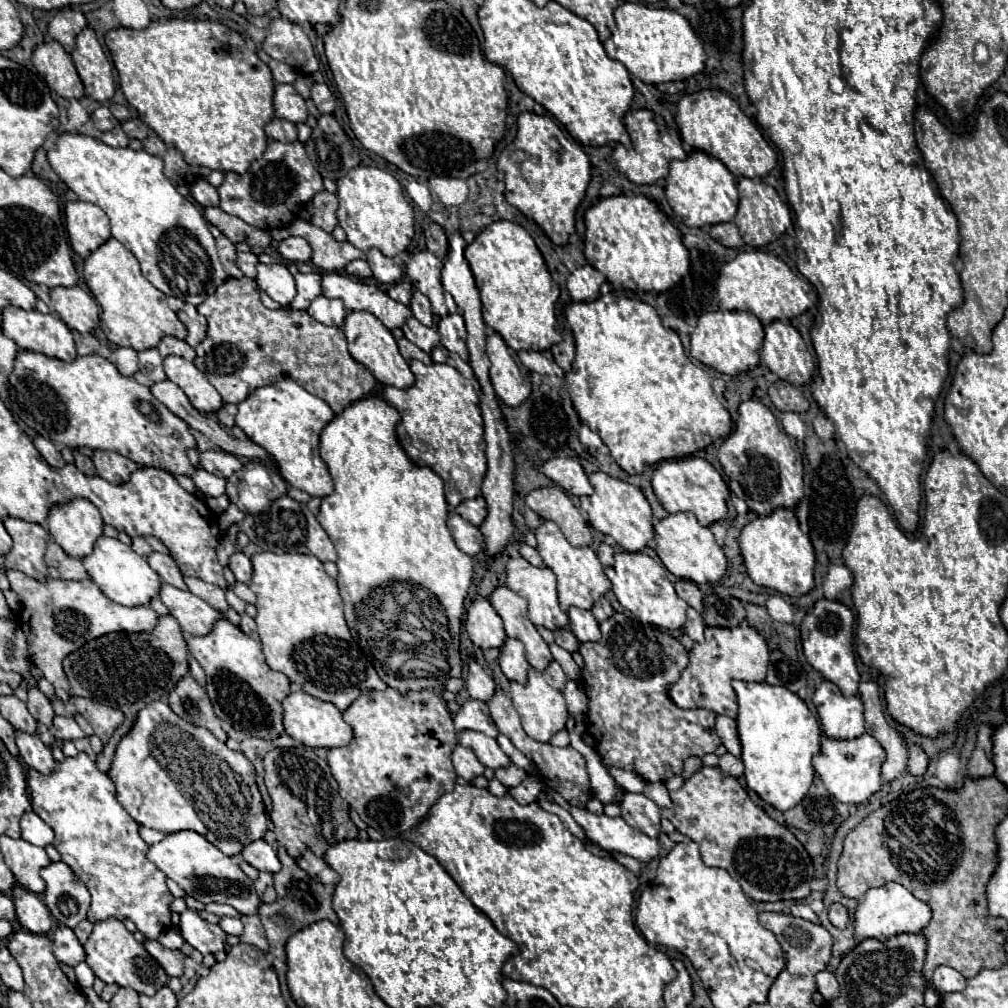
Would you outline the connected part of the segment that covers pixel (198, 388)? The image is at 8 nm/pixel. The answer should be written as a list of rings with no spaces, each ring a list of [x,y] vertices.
[[[169,355],[163,361],[163,369],[167,379],[177,383],[185,395],[189,397],[191,405],[201,413],[217,413],[223,407],[223,399],[217,389],[209,383],[207,375],[199,371],[193,363],[185,361],[183,357]]]

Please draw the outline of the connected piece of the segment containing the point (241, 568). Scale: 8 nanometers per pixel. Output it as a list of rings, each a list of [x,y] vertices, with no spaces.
[[[241,551],[233,553],[231,559],[229,559],[229,567],[231,567],[231,571],[235,573],[235,579],[237,579],[237,581],[241,581],[241,583],[245,583],[245,585],[251,581],[253,565],[251,565],[251,559],[249,559],[245,553],[241,553]]]

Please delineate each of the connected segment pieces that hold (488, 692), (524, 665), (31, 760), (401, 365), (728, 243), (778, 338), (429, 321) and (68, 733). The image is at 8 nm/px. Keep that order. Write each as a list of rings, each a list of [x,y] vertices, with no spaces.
[[[473,655],[471,661],[469,661],[465,683],[467,683],[467,691],[473,699],[489,701],[489,697],[495,693],[495,681],[485,673],[477,655]]]
[[[517,639],[505,641],[505,645],[501,647],[501,655],[499,655],[499,667],[509,681],[517,681],[521,685],[527,683],[529,663],[525,659],[525,651],[523,651],[521,641],[517,641]]]
[[[15,731],[15,741],[19,747],[19,755],[23,757],[23,761],[37,769],[43,775],[53,773],[55,769],[55,759],[51,753],[51,747],[47,747],[37,735],[27,735],[21,731]]]
[[[351,311],[345,319],[343,331],[345,331],[347,343],[349,343],[349,353],[359,363],[363,363],[375,375],[377,381],[381,381],[383,385],[399,387],[399,389],[407,389],[415,383],[415,377],[413,377],[407,361],[401,357],[401,353],[397,349],[397,341],[393,339],[391,331],[375,315],[371,315],[369,311]]]
[[[717,223],[711,227],[711,237],[725,247],[741,247],[743,239],[735,227],[735,223]]]
[[[773,321],[765,327],[765,343],[761,359],[783,381],[801,387],[811,381],[815,363],[805,347],[799,331],[783,321]]]
[[[413,289],[413,297],[411,297],[411,311],[413,311],[413,317],[417,317],[423,325],[427,327],[433,327],[433,315],[431,315],[431,303],[429,299],[419,291],[419,289]]]
[[[55,717],[53,725],[49,727],[49,731],[59,741],[65,741],[65,739],[75,741],[75,739],[83,739],[85,737],[73,717]]]

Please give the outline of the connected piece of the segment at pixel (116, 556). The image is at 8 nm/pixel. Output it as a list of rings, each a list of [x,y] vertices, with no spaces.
[[[101,535],[95,543],[95,549],[91,555],[81,559],[85,569],[89,571],[91,579],[97,583],[97,587],[115,603],[125,607],[137,607],[137,605],[149,605],[153,597],[161,591],[161,577],[149,567],[147,559],[137,555],[129,545],[123,545],[119,539],[111,539]]]

